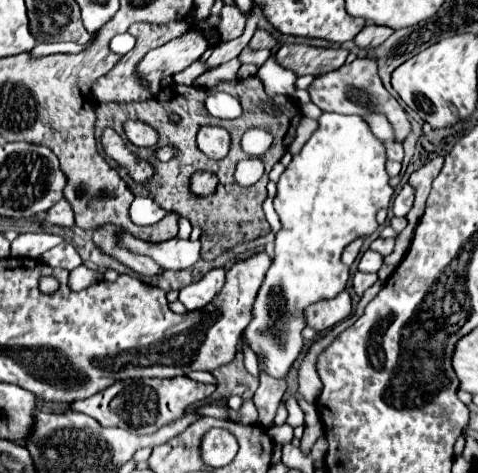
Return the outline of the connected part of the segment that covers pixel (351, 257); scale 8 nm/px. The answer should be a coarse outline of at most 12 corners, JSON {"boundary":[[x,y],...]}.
{"boundary":[[362,239],[350,243],[341,255],[341,261],[351,266],[356,260]]}

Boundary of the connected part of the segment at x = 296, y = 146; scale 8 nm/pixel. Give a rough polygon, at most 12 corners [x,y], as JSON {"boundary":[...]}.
{"boundary":[[301,119],[297,137],[289,147],[291,155],[301,151],[317,129],[317,121]]}

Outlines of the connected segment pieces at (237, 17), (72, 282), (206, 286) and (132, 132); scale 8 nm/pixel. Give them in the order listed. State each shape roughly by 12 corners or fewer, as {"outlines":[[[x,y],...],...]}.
{"outlines":[[[235,5],[219,13],[221,41],[245,31],[245,15]],[[85,265],[69,271],[69,287],[73,291],[85,289],[93,281],[101,281],[99,271]],[[223,267],[179,291],[187,311],[203,309],[225,281]],[[141,121],[123,124],[127,139],[138,147],[150,148],[158,133]]]}

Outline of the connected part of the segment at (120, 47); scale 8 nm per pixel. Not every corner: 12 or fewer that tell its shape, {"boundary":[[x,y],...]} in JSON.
{"boundary":[[129,33],[116,35],[110,42],[113,52],[124,55],[135,46]]}

